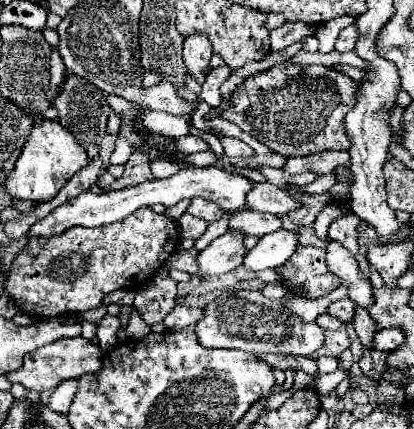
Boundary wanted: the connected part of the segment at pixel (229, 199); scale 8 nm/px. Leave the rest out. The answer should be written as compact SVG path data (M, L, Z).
M188 167L188 169L180 169L176 175L168 177L168 179L154 179L154 181L146 181L128 189L120 189L120 191L108 191L108 193L92 193L92 191L84 191L78 197L70 199L68 203L56 207L48 217L44 217L42 221L34 223L30 227L30 231L26 233L26 237L52 237L52 235L60 235L70 227L76 225L84 225L84 227L100 227L100 225L110 225L114 221L122 221L126 215L132 215L136 209L140 207L150 207L154 203L162 203L164 207L172 207L178 201L183 199L194 199L194 197L202 197L208 201L218 203L224 211L230 209L240 209L246 203L246 195L252 191L252 181L246 177L240 177L236 173L230 173L222 167Z

